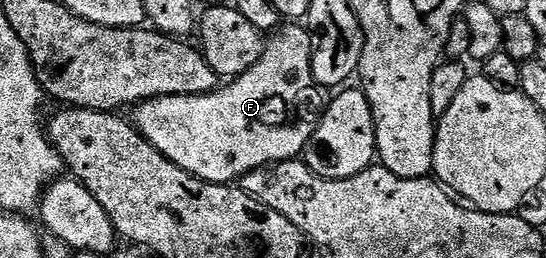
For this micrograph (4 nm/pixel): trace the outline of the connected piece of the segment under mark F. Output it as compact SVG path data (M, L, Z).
M286 26L267 42L260 61L256 61L248 73L227 82L221 89L207 95L166 95L159 100L146 100L137 108L138 130L164 158L171 159L180 169L209 183L233 184L249 171L282 163L285 159L298 159L305 152L306 143L320 118L319 108L294 107L294 102L309 87L315 86L312 73L315 40L305 26Z

